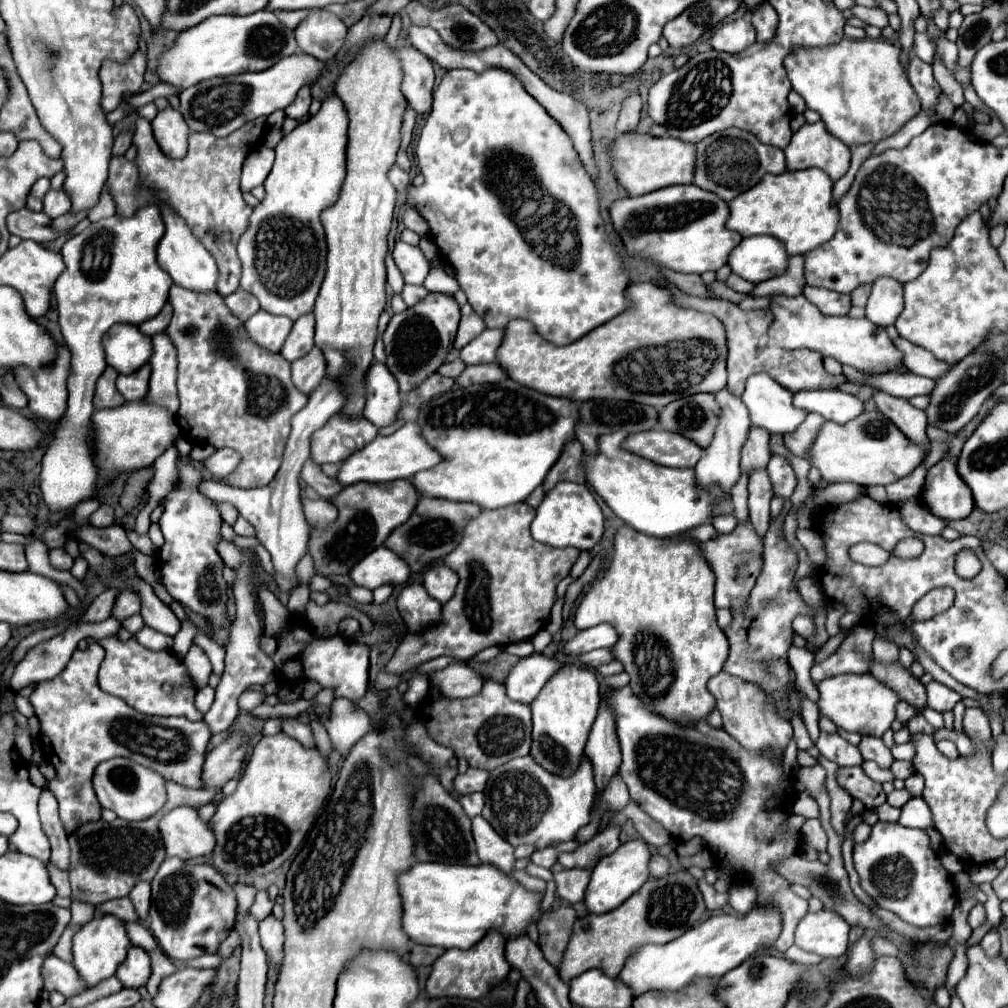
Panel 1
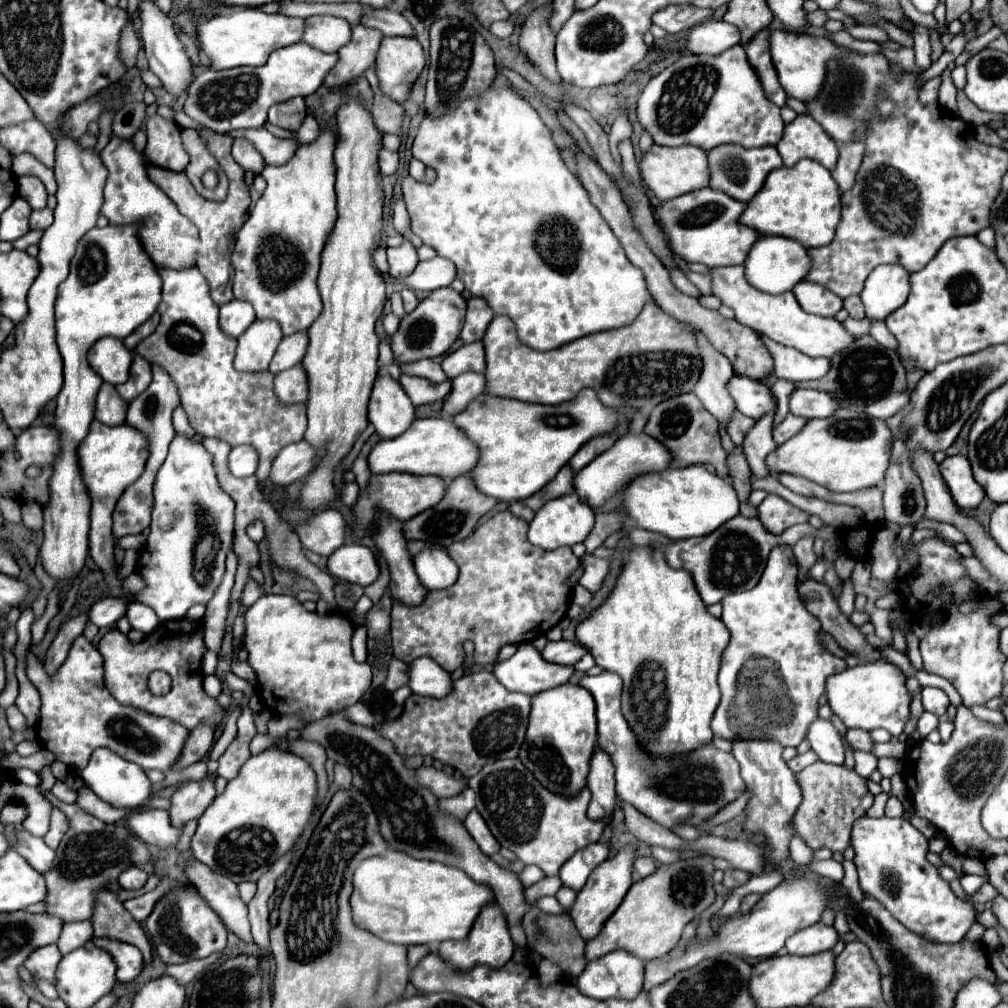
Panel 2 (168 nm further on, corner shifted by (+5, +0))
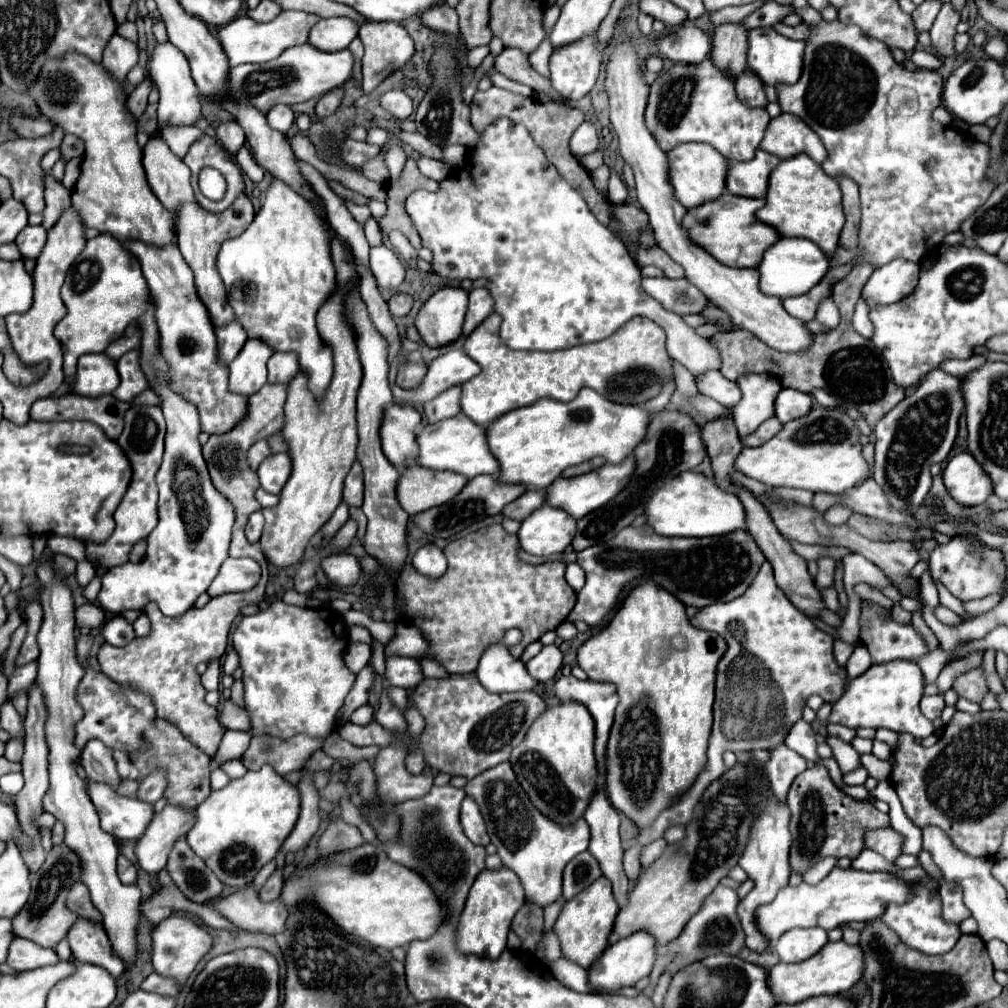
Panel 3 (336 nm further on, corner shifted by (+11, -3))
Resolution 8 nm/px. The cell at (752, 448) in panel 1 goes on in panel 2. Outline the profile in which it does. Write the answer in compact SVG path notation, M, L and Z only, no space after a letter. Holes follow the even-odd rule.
M735 410L735 414L731 416L729 424L727 424L727 432L733 440L733 444L743 444L743 438L747 434L747 430L755 424L753 418L747 418L745 414L741 414L739 410Z

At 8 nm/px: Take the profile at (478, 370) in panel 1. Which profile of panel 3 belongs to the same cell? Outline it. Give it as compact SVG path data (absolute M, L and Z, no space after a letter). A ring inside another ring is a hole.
M453 385L441 395L437 395L433 401L425 403L425 415L429 423L437 423L441 419L449 419L461 413L461 387L463 385Z

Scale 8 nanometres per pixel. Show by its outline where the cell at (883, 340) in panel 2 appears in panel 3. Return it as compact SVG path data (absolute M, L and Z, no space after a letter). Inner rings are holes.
M859 299L857 307L855 307L855 315L853 315L853 327L859 335L863 335L865 339L873 337L873 323L869 319L869 305L865 305L865 301Z

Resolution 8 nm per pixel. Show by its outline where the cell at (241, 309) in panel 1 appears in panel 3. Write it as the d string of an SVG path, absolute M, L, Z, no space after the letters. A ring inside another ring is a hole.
M229 321L221 327L217 327L215 335L217 335L219 359L223 363L231 363L233 357L237 357L237 353L241 351L241 345L245 345L245 341L247 341L247 333L245 333L243 325L237 321Z

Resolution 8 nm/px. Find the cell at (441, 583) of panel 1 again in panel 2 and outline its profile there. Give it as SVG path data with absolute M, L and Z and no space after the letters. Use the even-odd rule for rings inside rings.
M425 548L413 562L419 580L427 590L443 590L457 580L457 564L443 548Z

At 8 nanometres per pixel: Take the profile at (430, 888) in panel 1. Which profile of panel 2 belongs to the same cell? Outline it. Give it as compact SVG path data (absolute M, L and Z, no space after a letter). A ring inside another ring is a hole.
M387 850L385 854L379 854L375 858L363 860L355 874L353 874L353 894L351 894L351 908L353 908L353 920L357 926L363 926L363 930L369 930L371 934L383 938L391 944L439 944L445 940L463 940L467 938L477 914L481 908L493 898L493 892L489 886L477 884L471 880L463 870L445 866L441 862L427 862L427 860L415 860L407 854L399 854L399 850Z

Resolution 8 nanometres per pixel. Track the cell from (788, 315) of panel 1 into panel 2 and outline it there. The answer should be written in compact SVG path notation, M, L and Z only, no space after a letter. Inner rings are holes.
M729 266L729 268L711 268L711 288L713 296L721 300L721 304L729 306L735 312L735 320L753 328L759 334L769 336L771 340L791 346L807 356L825 356L831 358L833 354L841 352L849 344L853 344L853 336L843 328L841 322L835 318L823 318L815 314L807 314L799 302L795 300L793 292L783 292L779 296L765 294L755 290L745 278L745 266Z

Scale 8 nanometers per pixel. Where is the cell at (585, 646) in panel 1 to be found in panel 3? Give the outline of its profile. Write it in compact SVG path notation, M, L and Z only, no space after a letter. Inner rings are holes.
M547 645L537 653L529 663L527 669L537 681L549 681L557 675L557 671L563 665L563 653L559 651L557 645Z

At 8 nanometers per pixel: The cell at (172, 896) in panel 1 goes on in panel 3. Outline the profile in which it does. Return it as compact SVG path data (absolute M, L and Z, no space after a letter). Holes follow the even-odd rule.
M173 915L173 917L163 919L159 925L153 927L151 939L153 939L151 963L153 963L155 971L165 977L177 977L177 981L181 981L181 985L187 981L187 977L191 975L195 965L213 947L213 937L201 925L197 925L193 919L189 919L185 915Z

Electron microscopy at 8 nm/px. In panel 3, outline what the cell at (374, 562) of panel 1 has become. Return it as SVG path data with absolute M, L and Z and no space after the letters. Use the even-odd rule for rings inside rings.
M351 553L329 555L321 561L321 567L329 583L337 587L351 587L361 579L361 565Z

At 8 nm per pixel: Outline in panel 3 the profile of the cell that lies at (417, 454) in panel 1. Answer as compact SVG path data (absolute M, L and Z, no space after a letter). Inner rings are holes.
M459 413L453 419L443 419L435 425L425 425L417 435L417 445L419 445L419 455L415 459L415 465L419 467L427 467L433 471L453 471L469 479L483 473L491 473L491 475L497 473L497 459L489 453L485 441L485 429L473 423L463 413Z

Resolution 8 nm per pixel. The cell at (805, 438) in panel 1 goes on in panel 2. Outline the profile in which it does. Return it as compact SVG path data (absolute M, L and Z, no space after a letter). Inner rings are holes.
M789 412L789 414L785 416L785 420L783 420L779 426L773 428L773 440L775 440L775 444L783 444L783 442L789 440L791 436L795 436L795 434L803 428L805 422L807 422L805 418L793 416L793 414Z

